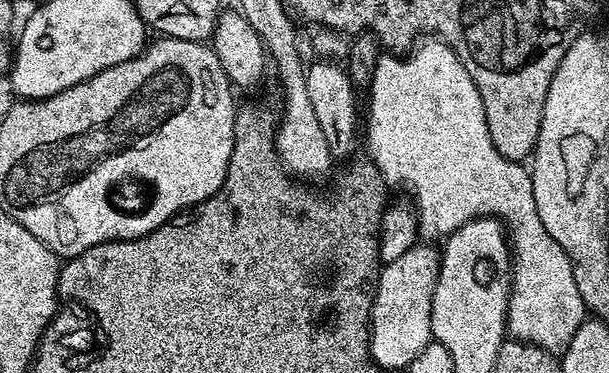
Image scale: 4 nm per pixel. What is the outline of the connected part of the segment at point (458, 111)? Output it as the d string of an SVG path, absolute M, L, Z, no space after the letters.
M431 37L402 57L395 53L380 54L371 74L369 90L367 151L371 154L368 155L370 162L382 173L388 185L400 183L411 190L420 236L427 241L439 241L471 219L490 217L500 220L507 229L513 256L507 330L523 343L532 343L552 353L564 352L589 315L581 301L581 293L577 293L577 281L573 281L573 265L565 249L549 237L545 225L541 225L541 217L537 217L530 170L523 163L509 161L500 153L496 136L487 124L481 93L465 65L461 65L457 53L453 53L447 43Z

